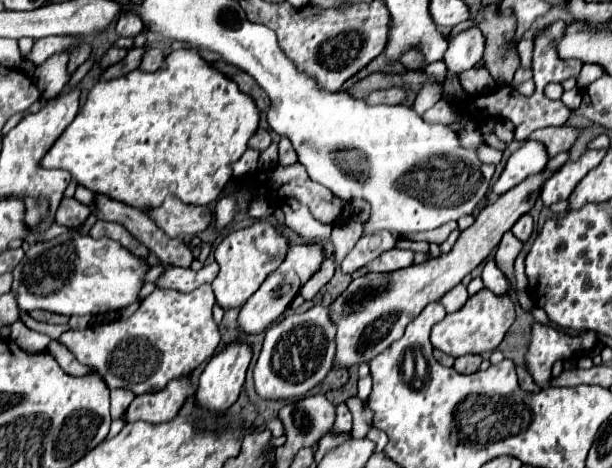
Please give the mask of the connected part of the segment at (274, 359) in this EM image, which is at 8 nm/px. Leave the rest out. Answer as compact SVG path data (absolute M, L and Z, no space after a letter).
M315 305L301 315L289 315L281 323L267 329L261 355L253 377L257 395L263 399L303 397L317 387L333 367L335 359L335 323L323 305Z

